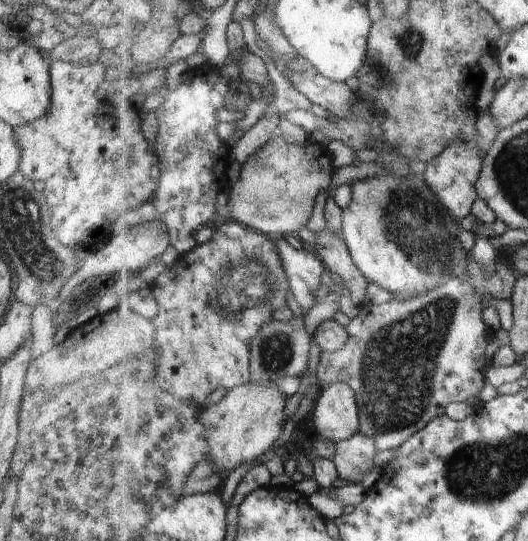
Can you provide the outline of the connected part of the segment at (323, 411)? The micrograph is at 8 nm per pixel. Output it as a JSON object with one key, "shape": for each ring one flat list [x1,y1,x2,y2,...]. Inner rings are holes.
{"shape":[[337,382,322,388,314,405,317,435,335,444,360,432,360,405,348,383]]}

